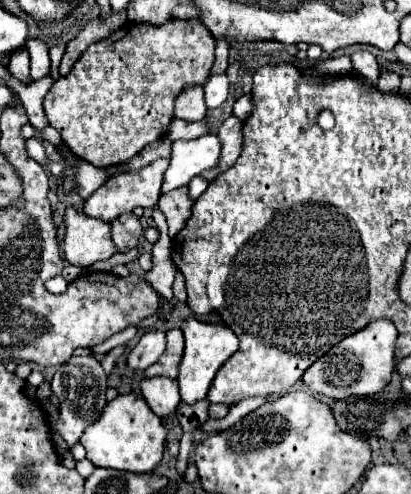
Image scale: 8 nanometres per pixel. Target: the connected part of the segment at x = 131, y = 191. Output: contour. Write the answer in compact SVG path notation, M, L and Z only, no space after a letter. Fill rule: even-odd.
M155 160L155 164L149 164L147 168L139 170L139 172L123 172L117 174L115 178L111 178L103 188L95 190L89 200L85 202L83 212L91 218L99 218L103 222L113 222L117 216L125 214L125 212L133 212L135 206L141 208L153 208L161 196L161 186L163 186L163 174L169 166L169 160Z

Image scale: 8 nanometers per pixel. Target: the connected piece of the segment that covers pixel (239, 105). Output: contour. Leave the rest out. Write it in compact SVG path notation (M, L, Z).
M245 94L245 96L239 96L233 104L233 114L239 118L239 120L245 120L249 114L251 114L251 94Z

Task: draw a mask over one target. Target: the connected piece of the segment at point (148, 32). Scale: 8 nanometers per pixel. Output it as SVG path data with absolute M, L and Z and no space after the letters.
M173 18L173 20L169 20L169 22L165 22L165 24L161 24L161 26L153 26L153 24L147 24L147 22L129 22L129 24L125 24L123 28L119 28L117 32L113 32L111 36L107 36L107 38L99 40L99 42L93 42L93 44L83 52L83 56L73 64L71 72L69 72L67 76L57 78L57 82L55 82L53 88L47 92L45 102L43 102L43 106L45 106L45 116L47 116L49 124L61 134L63 144L65 144L75 156L79 156L81 160L85 160L85 162L89 162L89 164L100 168L109 168L109 166L123 164L123 162L131 160L135 154L139 154L143 146L147 146L149 142L159 140L159 138L165 136L167 124L169 124L171 118L173 118L173 102L175 102L177 94L179 94L185 86L205 84L205 82L207 82L209 70L211 70L213 60L215 60L213 50L215 50L215 38L211 36L211 32L209 32L209 30L201 24L201 20L197 20L197 18L193 18L193 20L177 20L177 18Z

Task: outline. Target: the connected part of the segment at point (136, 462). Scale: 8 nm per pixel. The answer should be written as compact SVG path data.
M119 394L115 400L111 400L99 420L93 422L93 426L87 426L81 444L87 450L87 458L95 466L103 468L115 468L115 470L129 470L129 472L151 472L163 458L163 444L167 438L167 430L163 426L163 420L155 416L155 412L147 406L147 402L141 396L131 394Z

